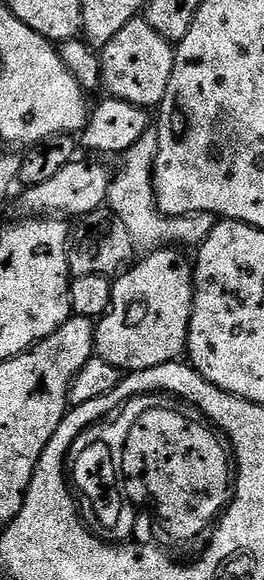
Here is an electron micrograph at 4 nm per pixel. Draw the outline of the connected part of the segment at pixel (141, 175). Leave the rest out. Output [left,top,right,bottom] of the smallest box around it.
[107,130,218,250]

